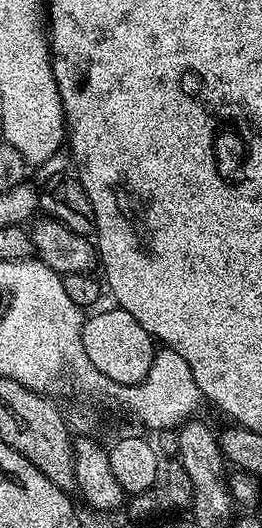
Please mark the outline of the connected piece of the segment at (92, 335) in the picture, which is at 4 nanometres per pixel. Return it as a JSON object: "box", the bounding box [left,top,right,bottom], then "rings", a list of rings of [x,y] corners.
{"box":[82,307,157,385],"rings":[[[110,307],[95,315],[90,314],[82,327],[82,346],[85,355],[97,371],[106,378],[122,385],[136,385],[148,374],[149,367],[156,355],[157,347],[154,338],[141,327],[141,323],[129,314],[129,311],[118,307]]]}

